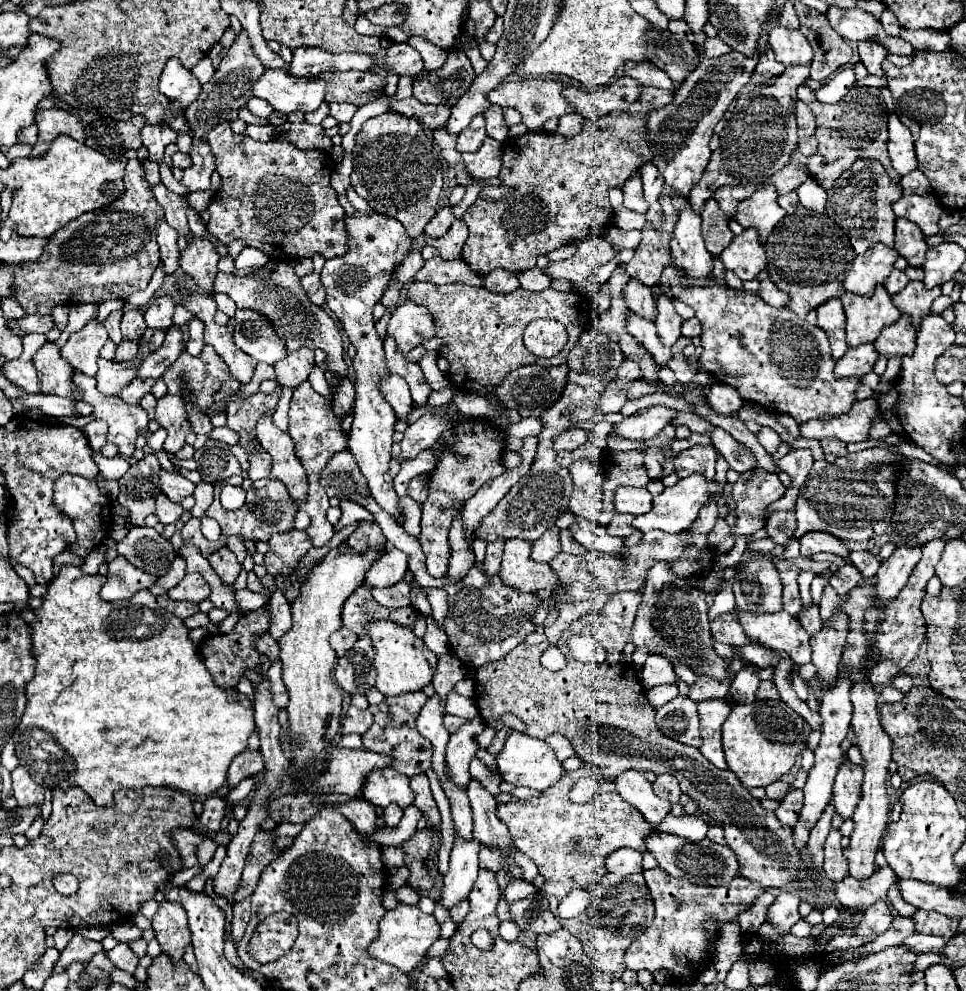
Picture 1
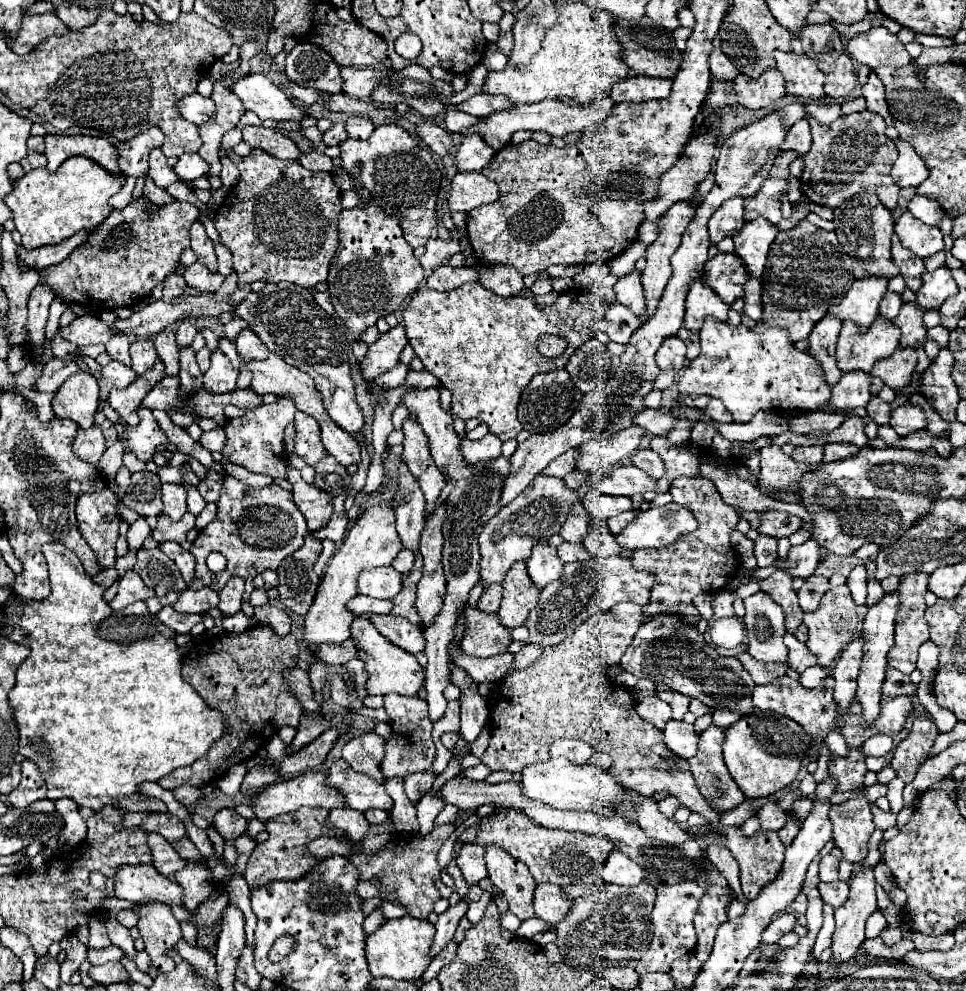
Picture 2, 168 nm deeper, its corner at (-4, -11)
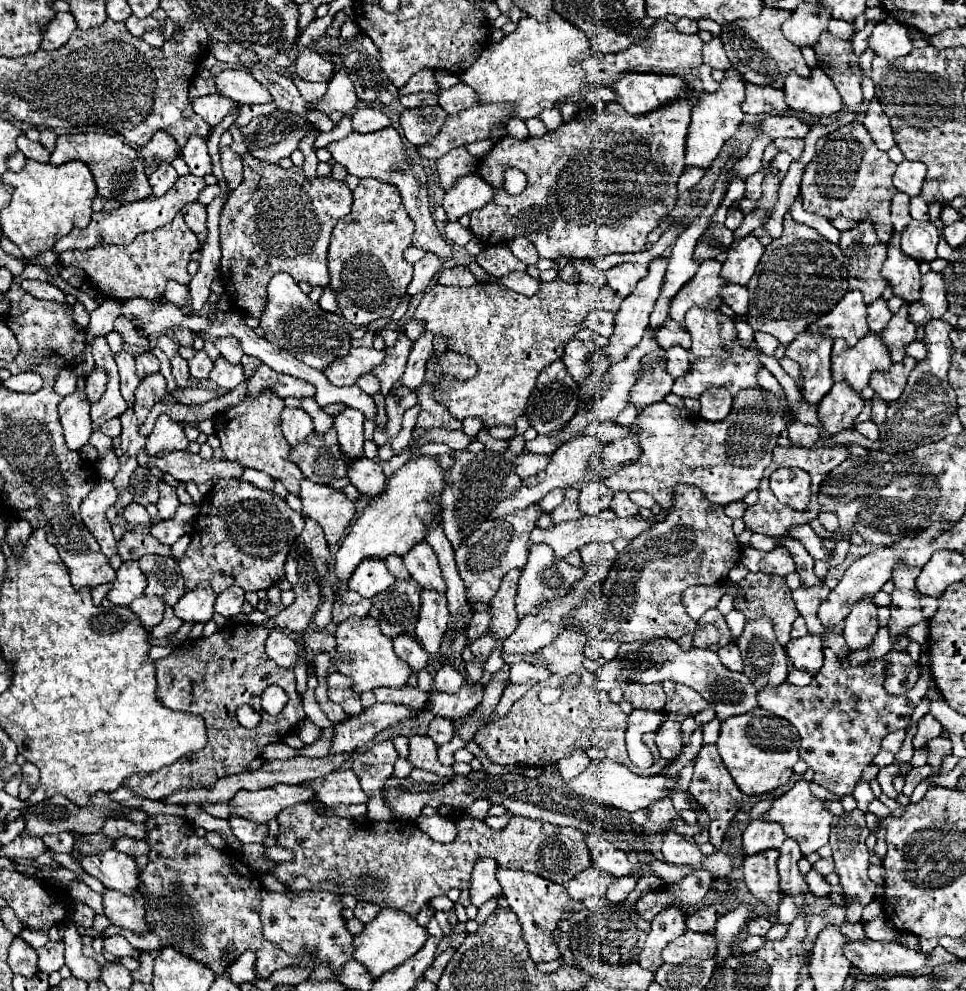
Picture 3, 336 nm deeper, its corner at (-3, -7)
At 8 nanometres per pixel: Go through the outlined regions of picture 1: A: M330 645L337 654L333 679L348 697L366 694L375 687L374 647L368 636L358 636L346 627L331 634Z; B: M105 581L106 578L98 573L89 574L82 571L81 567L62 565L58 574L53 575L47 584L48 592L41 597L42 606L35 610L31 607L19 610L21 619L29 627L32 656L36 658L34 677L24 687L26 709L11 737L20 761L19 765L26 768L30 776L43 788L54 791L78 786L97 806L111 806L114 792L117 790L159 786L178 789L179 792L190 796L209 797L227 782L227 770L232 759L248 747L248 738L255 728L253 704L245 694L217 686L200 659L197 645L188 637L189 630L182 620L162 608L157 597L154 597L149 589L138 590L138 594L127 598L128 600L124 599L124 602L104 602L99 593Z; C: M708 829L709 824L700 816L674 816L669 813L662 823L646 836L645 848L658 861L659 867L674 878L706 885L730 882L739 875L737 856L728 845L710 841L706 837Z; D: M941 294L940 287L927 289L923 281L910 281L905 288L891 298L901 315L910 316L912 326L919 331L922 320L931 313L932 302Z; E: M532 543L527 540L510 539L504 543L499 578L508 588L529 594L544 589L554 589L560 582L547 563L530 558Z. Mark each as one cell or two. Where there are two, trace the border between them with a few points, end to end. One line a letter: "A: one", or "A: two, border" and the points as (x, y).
A: two, border (359, 637), (343, 655), (337, 657)
B: one
C: two, border (656, 828), (692, 840), (699, 840), (705, 837)
D: one
E: one

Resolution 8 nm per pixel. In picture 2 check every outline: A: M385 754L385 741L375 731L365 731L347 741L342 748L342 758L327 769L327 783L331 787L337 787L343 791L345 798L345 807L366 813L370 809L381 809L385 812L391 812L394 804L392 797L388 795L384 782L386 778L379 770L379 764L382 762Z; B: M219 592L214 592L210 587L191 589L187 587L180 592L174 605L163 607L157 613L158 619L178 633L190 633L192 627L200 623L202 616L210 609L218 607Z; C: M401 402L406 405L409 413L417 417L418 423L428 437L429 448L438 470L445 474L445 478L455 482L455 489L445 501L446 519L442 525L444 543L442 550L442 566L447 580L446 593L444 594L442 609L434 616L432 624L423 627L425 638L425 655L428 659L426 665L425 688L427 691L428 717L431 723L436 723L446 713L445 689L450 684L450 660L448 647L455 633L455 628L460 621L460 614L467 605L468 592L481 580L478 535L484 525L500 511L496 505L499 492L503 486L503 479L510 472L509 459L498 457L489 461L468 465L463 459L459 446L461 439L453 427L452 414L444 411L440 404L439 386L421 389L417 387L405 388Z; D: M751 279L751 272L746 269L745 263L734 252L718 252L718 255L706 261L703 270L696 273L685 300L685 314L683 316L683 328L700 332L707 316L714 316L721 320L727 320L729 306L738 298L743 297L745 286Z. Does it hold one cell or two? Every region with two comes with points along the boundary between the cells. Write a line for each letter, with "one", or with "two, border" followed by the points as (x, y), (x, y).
A: two, border (342, 758), (356, 770), (369, 774), (383, 783)
B: two, border (171, 606), (183, 613), (196, 613), (201, 616)
C: one
D: two, border (703, 269), (705, 282), (729, 305)

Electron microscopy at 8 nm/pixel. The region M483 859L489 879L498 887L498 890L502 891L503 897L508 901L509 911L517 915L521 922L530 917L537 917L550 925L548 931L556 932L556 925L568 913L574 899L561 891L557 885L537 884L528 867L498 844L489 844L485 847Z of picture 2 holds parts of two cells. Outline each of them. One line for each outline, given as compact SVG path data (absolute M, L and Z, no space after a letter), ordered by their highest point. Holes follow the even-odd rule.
M498 844L485 847L483 859L489 879L508 901L509 911L517 915L521 922L534 918L533 898L537 883L528 867Z
M537 884L533 898L535 917L550 925L548 931L556 932L556 925L568 913L573 900L572 897L561 891L557 885Z

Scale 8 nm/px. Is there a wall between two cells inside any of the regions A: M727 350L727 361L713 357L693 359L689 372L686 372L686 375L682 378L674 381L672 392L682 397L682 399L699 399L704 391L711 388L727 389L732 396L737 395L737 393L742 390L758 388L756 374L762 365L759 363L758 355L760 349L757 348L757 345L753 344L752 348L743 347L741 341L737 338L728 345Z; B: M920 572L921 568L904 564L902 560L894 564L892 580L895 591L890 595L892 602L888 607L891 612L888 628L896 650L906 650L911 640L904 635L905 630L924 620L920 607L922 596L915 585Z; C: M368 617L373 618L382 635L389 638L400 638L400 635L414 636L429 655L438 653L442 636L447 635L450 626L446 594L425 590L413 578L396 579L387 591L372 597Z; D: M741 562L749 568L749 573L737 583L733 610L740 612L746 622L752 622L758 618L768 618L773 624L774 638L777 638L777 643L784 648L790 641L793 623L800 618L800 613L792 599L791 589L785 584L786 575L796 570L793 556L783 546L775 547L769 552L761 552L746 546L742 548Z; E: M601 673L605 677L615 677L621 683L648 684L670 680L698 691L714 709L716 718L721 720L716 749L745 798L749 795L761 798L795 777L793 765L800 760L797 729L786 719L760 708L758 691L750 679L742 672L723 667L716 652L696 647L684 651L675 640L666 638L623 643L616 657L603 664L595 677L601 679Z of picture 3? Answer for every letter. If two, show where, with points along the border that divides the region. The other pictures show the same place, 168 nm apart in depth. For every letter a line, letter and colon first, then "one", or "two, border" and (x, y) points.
A: one
B: one
C: two, border (422, 588), (420, 591), (420, 609), (413, 632), (414, 635)
D: two, border (749, 572), (758, 571), (779, 575), (784, 578)
E: two, border (758, 707), (739, 714), (721, 720)

